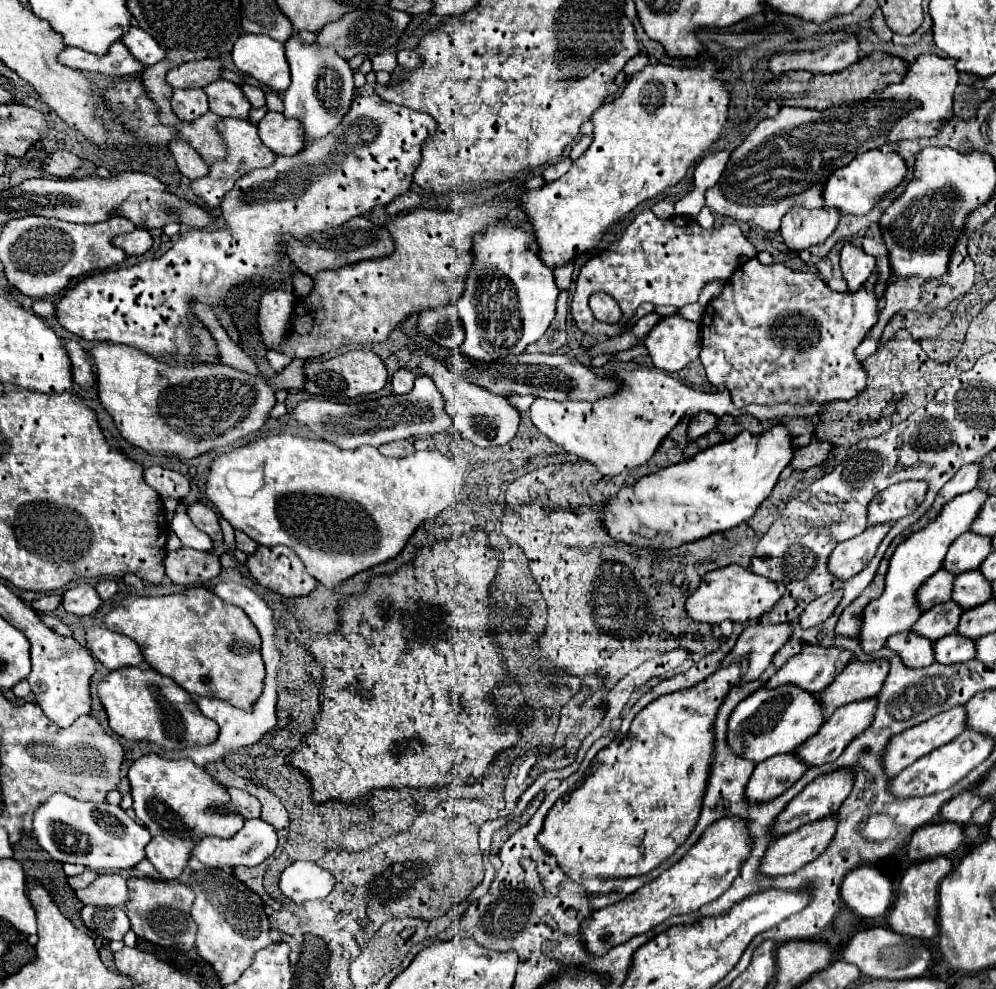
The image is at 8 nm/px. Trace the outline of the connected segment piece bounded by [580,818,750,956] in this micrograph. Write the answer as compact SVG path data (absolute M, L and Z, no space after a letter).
M720 818L704 830L700 840L684 854L684 858L680 858L680 862L676 862L676 866L668 868L656 880L644 884L628 898L612 906L594 910L580 926L580 938L584 948L594 956L602 956L610 948L624 944L634 936L654 930L658 924L672 916L686 916L700 906L716 900L722 892L730 888L748 854L750 838L744 822L740 818Z

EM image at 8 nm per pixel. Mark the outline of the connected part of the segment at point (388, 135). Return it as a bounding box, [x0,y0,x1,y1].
[56,96,436,358]

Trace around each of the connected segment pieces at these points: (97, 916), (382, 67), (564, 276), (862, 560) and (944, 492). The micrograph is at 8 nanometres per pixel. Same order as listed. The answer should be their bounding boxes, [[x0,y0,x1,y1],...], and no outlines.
[[82,906,130,940],[371,52,397,74],[554,262,574,290],[828,524,890,582],[938,464,978,498]]

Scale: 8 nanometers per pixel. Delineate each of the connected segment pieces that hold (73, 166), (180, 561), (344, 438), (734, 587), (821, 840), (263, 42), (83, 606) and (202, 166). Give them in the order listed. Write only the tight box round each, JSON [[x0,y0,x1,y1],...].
[[42,150,82,178],[164,546,222,586],[292,376,452,448],[686,564,784,624],[758,816,836,878],[232,34,290,92],[62,584,102,616],[170,136,208,180]]

